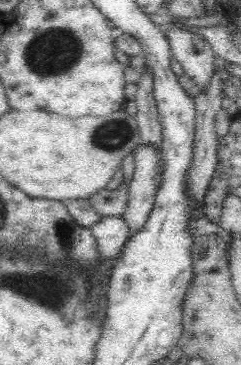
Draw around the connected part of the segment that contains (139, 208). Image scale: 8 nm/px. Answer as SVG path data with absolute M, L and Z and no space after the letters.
M140 145L132 154L134 178L128 186L127 208L121 215L131 234L142 229L150 217L158 187L157 165L161 161L160 151L155 145Z

